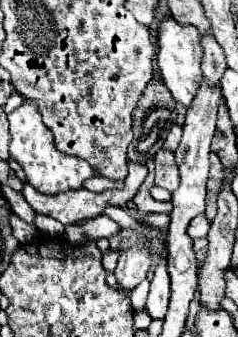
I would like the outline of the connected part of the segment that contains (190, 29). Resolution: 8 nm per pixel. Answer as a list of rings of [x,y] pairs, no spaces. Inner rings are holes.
[[[164,18],[160,24],[160,34],[158,34],[158,68],[162,72],[162,80],[166,84],[166,88],[170,90],[172,98],[178,104],[184,104],[186,108],[190,108],[200,82],[202,82],[202,70],[200,70],[200,62],[202,62],[202,44],[200,44],[200,34],[194,26],[180,26],[176,24],[172,18]]]

